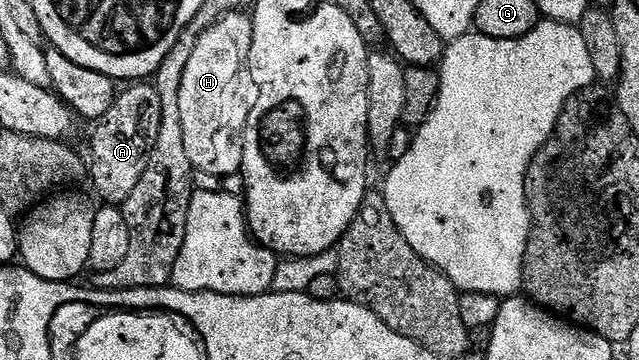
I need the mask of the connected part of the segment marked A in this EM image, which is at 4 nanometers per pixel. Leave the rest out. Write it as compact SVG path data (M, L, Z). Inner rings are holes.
M139 81L128 91L120 90L115 96L112 107L94 124L95 132L91 135L91 159L89 155L89 183L95 186L97 194L107 205L122 205L137 189L137 181L141 181L141 173L145 173L147 158L151 155L153 145L157 141L157 133L161 129L161 97L157 97L157 89L150 82Z

